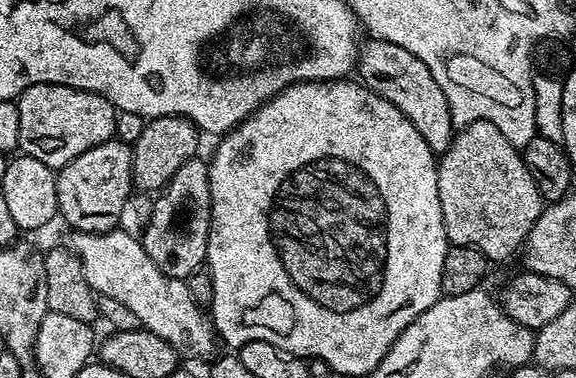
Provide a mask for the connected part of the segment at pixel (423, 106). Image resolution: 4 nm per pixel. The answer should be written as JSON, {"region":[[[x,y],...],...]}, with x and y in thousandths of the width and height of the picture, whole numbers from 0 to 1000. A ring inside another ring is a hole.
{"region":[[[653,103],[649,116],[651,143],[639,143],[634,127],[622,135],[622,167],[616,177],[622,209],[641,238],[693,286],[727,344],[753,405],[771,405],[786,376],[790,336],[783,317],[781,278],[776,275],[776,259],[748,185],[719,140],[674,103]]]}

